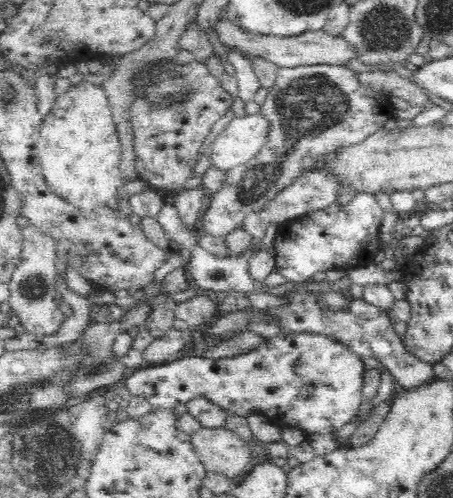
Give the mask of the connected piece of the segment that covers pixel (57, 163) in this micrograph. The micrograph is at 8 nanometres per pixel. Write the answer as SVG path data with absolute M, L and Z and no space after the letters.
M82 82L56 98L51 112L41 122L40 138L36 146L44 181L58 198L79 210L82 216L93 214L98 211L98 208L110 206L110 203L115 200L117 186L122 182L120 179L121 146L111 114L104 88L96 88L88 85L88 82Z

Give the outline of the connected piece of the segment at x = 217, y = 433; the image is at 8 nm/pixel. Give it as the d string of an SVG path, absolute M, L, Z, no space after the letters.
M200 427L191 434L191 447L206 472L221 474L231 482L246 470L250 447L228 428Z

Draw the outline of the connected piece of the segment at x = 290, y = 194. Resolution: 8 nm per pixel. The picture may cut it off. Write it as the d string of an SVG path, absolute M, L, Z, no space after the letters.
M306 172L302 174L294 183L287 186L276 196L266 204L264 210L260 212L250 213L243 220L243 227L248 231L251 236L252 246L261 246L264 243L265 230L270 221L278 221L280 224L282 221L303 215L308 212L315 212L319 208L324 208L336 200L340 192L337 191L337 184L334 179L326 177L326 175L318 175L314 172Z

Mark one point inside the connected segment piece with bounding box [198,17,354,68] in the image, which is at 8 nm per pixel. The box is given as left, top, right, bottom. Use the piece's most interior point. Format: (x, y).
(318, 47)

